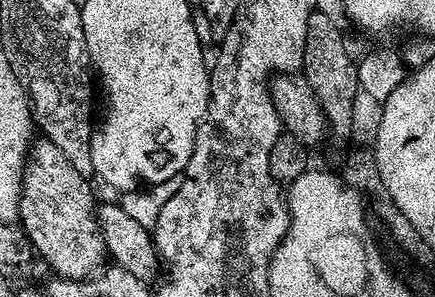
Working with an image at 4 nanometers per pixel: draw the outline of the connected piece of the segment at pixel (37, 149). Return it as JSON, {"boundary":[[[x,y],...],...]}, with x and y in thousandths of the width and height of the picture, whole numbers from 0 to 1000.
{"boundary":[[[101,458],[74,468],[48,593],[44,758],[78,845],[133,936],[202,936],[225,919],[246,869],[232,761],[223,747],[214,640],[193,582],[154,542],[154,525]]]}

